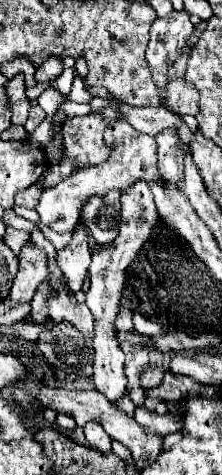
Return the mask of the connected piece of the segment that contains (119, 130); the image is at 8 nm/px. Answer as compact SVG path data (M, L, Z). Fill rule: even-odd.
M112 120L108 128L104 130L104 136L106 136L106 142L112 146L112 154L108 156L106 162L98 166L90 166L90 168L88 166L80 168L76 170L76 174L60 182L60 186L54 186L42 192L36 212L40 214L40 222L46 224L48 228L60 234L74 230L80 218L80 206L92 196L104 196L108 190L122 192L136 182L156 182L160 186L166 184L166 180L162 178L156 166L156 140L152 136L142 134L134 130L130 124L120 122L120 120Z

